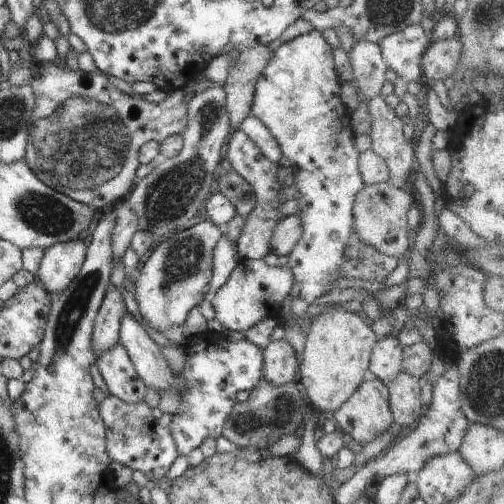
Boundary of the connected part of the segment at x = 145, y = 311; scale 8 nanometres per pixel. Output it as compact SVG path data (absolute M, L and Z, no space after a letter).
M206 220L187 230L170 234L148 256L134 278L136 288L133 294L148 328L162 334L174 324L182 326L192 308L211 298L213 250L223 233L223 228Z

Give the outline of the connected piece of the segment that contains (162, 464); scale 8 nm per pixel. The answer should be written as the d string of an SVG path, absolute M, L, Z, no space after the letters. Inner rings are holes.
M107 396L97 408L105 426L105 445L112 461L120 462L132 470L142 470L146 474L146 478L149 478L150 485L153 484L152 480L162 478L170 470L170 466L178 458L178 448L174 444L174 438L172 438L168 427L161 426L158 419L154 419L152 409L144 401L138 402L138 404L126 404L118 397Z

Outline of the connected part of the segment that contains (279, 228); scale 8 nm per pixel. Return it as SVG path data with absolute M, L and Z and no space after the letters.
M290 215L282 217L282 220L276 224L272 238L270 238L270 253L276 256L288 256L296 248L298 240L302 238L302 220L300 216Z

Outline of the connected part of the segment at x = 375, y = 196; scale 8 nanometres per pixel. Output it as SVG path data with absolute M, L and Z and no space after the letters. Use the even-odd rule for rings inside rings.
M391 183L365 184L354 198L354 231L358 232L362 242L374 246L378 252L393 258L402 258L413 242L407 216L414 205L418 205L416 194L407 189L400 189Z

